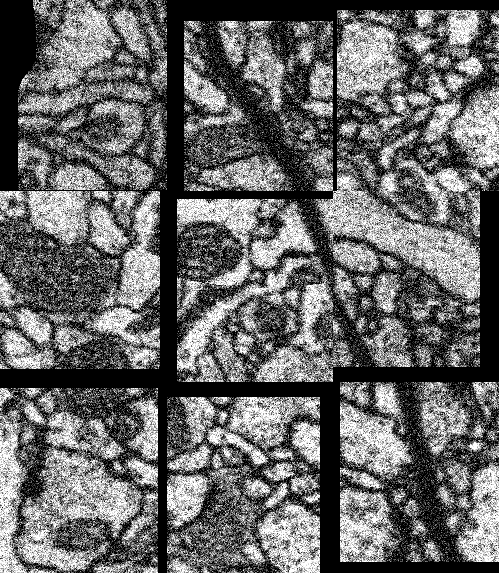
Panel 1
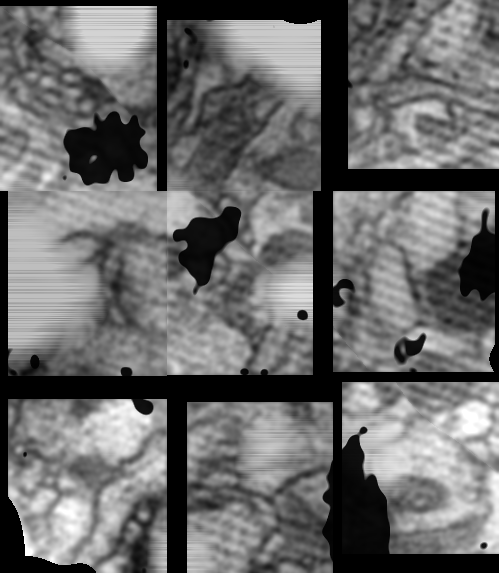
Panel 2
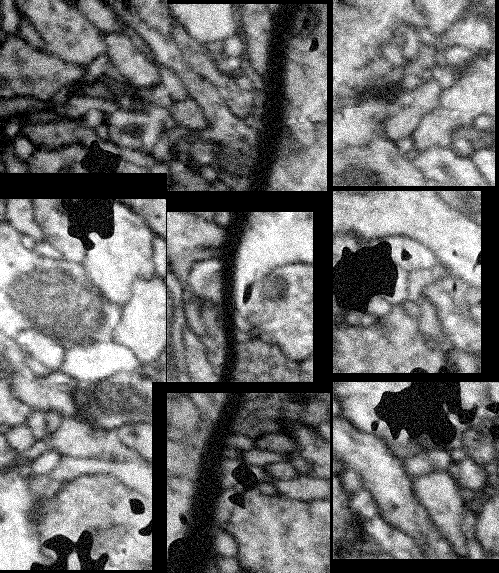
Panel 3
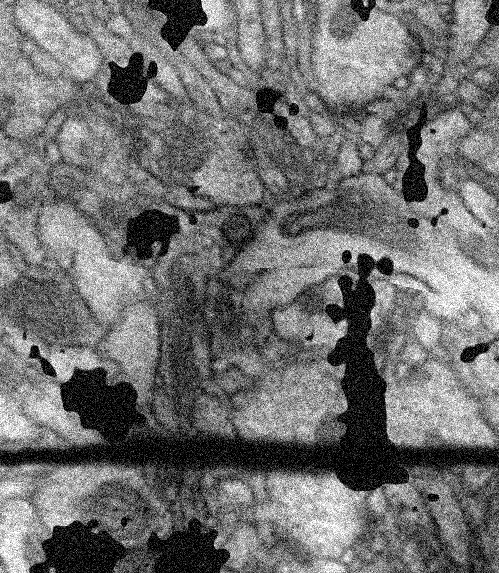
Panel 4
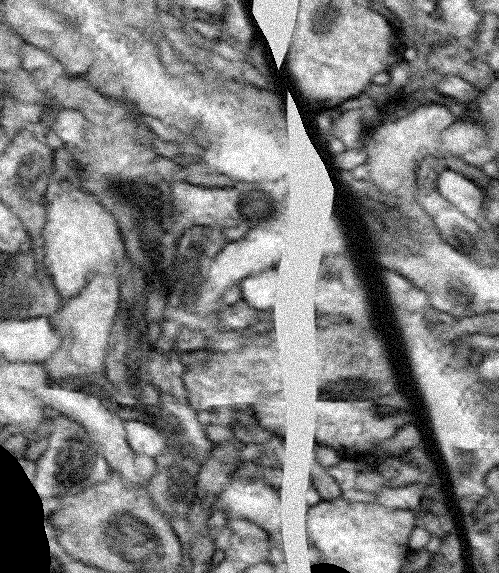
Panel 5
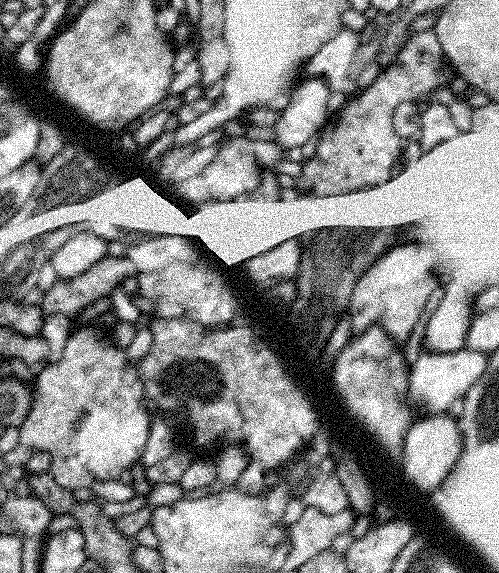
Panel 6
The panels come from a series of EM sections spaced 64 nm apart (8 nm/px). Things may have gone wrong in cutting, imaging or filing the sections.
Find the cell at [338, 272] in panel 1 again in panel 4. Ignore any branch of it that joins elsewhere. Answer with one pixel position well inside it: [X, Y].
[427, 329]

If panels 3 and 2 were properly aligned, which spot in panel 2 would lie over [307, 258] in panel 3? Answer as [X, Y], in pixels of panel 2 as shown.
[165, 231]

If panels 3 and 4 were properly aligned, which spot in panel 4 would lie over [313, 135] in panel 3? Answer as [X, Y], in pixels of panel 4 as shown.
[309, 136]

